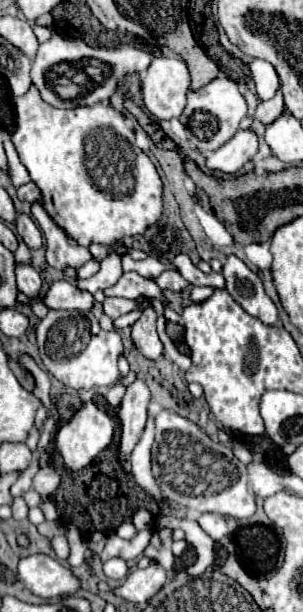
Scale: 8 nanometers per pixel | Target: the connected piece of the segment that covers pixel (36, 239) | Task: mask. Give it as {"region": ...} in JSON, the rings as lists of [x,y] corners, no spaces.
{"region":[[[18,215],[18,219],[16,219],[16,233],[22,237],[22,241],[30,249],[38,249],[42,245],[42,233],[36,227],[36,223],[30,219],[30,215]]]}

